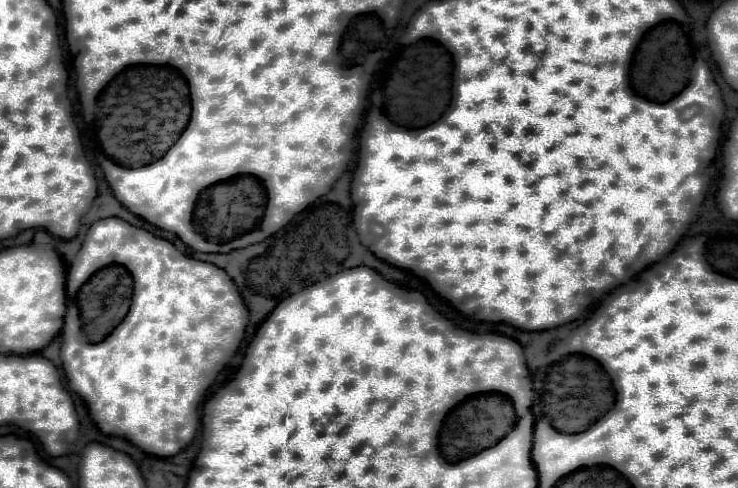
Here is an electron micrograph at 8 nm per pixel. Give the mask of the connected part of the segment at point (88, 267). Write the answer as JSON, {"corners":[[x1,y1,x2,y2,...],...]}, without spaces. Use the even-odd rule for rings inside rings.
{"corners":[[104,218,104,220,98,220,90,226,84,235,83,239,79,238,79,244,67,245,70,256,69,261,65,264,69,264,70,268,66,267,67,274,67,298,72,298,72,303,68,302,66,311,66,324,62,328,62,364,64,364,64,372,68,376,68,382,70,382,70,388,80,394,84,398,84,402,88,404,88,410,94,418,94,422,98,424,98,428,104,432,104,434,116,434,116,436,124,436,126,440,130,440,132,444,140,446,144,452,152,454,152,456,174,456,178,454,180,450,184,450,191,442,192,438,196,436,199,429,200,413,205,404,205,401,212,396,213,385,217,374,234,358,234,354,238,352,240,344,242,344,242,338,244,338,244,332,246,332,246,324,248,324,248,318,250,318,250,312,234,284,234,280,218,266,210,264,210,262,202,262,202,260,196,260,192,256,186,256,182,254,172,242,164,240,164,238,158,238,154,236,152,232,144,230,144,228,138,228,138,226,132,226,120,218],[118,264,126,266,130,270,130,274,134,276,134,298,132,298,132,304,130,304,130,310,126,314,126,318,114,328,112,334,108,334,102,342,98,344,92,344,92,342,86,342,82,338,82,330,80,330,80,324,78,324,78,306,76,306,76,292,78,288,92,276,94,272,106,267,106,268,120,268]]}

